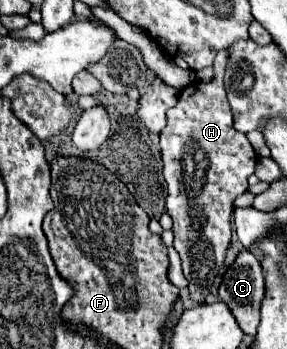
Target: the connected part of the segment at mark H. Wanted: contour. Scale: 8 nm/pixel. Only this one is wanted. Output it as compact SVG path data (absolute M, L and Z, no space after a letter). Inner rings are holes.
M220 51L214 61L214 79L208 83L190 83L186 89L180 91L178 103L166 113L166 127L160 133L160 151L164 161L164 179L168 183L168 197L166 197L166 211L172 217L172 231L174 231L174 249L182 259L184 277L188 279L190 299L196 303L204 303L210 287L224 265L226 249L230 245L230 221L234 215L234 199L248 189L248 175L254 173L256 167L256 153L246 139L244 133L236 131L232 125L232 111L226 99L224 89L224 69L228 63L228 51Z

